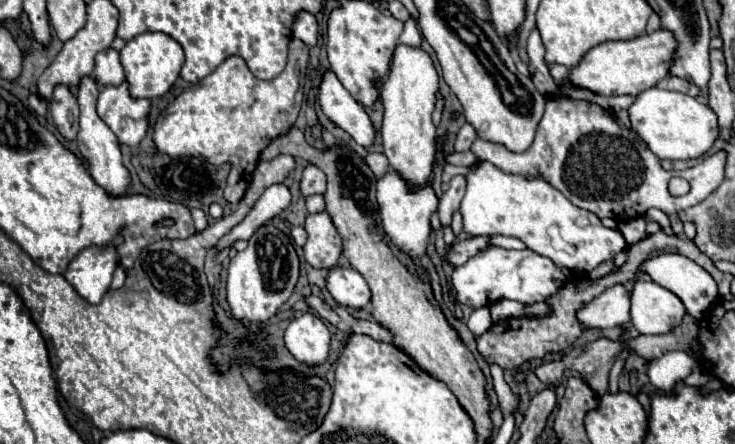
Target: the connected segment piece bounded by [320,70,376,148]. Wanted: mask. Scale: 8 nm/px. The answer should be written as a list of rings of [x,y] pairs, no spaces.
[[[332,70],[324,74],[324,80],[320,84],[320,106],[322,112],[334,124],[346,130],[360,146],[370,148],[374,144],[376,132],[364,106],[350,96],[350,92],[340,84]]]

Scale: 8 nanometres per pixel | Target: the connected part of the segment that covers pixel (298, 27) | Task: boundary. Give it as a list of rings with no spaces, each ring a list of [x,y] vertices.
[[[298,12],[296,20],[292,22],[292,36],[314,46],[318,40],[318,24],[310,12]]]

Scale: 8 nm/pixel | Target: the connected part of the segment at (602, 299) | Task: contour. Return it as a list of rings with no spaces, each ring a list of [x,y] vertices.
[[[624,284],[606,288],[592,302],[576,310],[578,324],[584,330],[606,330],[630,320],[630,292]]]

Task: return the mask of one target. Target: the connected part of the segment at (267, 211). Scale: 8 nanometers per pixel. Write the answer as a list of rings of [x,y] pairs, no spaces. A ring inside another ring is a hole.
[[[272,184],[264,190],[264,194],[256,200],[254,208],[250,210],[250,214],[232,228],[232,232],[228,236],[224,236],[216,248],[226,248],[232,246],[236,240],[248,240],[262,224],[270,222],[274,216],[278,216],[284,208],[290,206],[290,190],[286,184]]]

